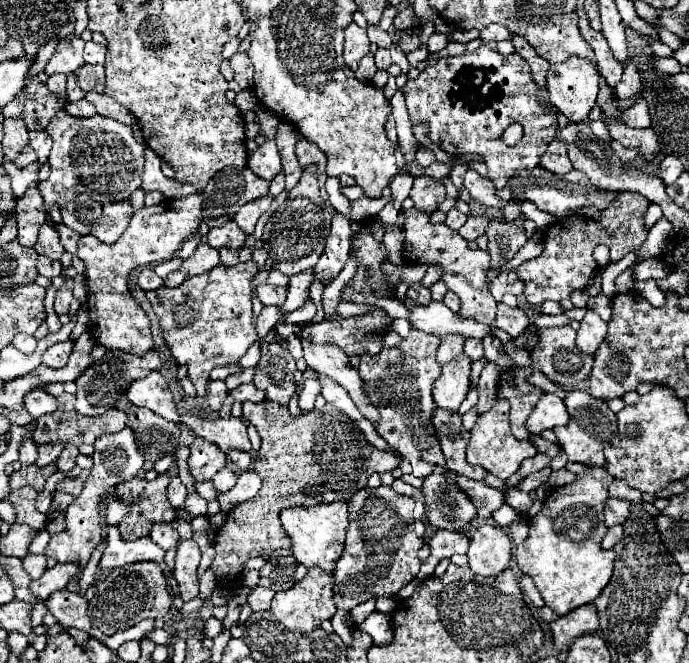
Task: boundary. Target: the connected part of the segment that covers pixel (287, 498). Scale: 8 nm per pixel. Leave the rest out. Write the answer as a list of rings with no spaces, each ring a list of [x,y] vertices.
[[[243,403],[243,417],[255,425],[261,437],[261,449],[257,451],[253,469],[263,479],[261,491],[255,499],[237,505],[227,513],[225,527],[217,531],[215,559],[211,569],[215,571],[219,585],[231,589],[243,571],[243,563],[253,557],[265,557],[275,549],[289,549],[285,531],[281,531],[279,511],[281,507],[311,507],[319,501],[347,501],[353,493],[367,485],[373,473],[393,471],[399,467],[399,455],[381,451],[371,445],[357,423],[335,409],[325,405],[323,411],[311,409],[303,415],[289,415],[289,409],[273,403]]]

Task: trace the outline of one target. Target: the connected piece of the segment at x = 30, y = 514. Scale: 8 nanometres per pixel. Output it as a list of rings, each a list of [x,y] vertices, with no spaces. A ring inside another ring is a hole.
[[[21,487],[21,489],[11,489],[9,501],[15,505],[17,511],[17,523],[27,523],[33,529],[43,529],[47,517],[35,509],[35,499],[37,493],[33,487]]]

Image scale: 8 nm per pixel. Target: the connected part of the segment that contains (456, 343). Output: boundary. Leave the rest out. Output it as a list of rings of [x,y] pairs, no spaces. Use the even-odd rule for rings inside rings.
[[[447,335],[441,339],[439,351],[437,351],[437,361],[443,365],[449,359],[455,359],[459,353],[463,353],[463,343],[465,337],[463,335]]]

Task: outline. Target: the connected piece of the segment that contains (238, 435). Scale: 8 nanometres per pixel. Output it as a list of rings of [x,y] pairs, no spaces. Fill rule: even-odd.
[[[179,409],[179,419],[197,437],[203,437],[211,443],[217,443],[225,453],[229,449],[251,451],[251,443],[249,443],[249,437],[247,437],[247,425],[241,419],[235,419],[235,417],[203,419],[203,417],[183,413],[181,409]]]

